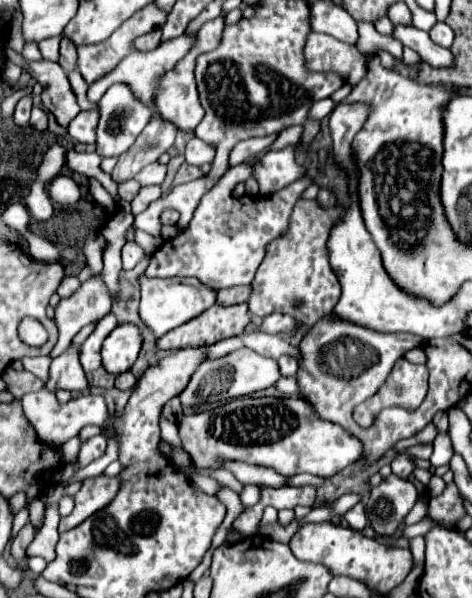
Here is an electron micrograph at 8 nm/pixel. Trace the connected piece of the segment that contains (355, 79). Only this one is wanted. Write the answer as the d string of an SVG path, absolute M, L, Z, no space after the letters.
M311 33L309 35L307 45L305 45L305 59L307 59L309 69L313 69L313 71L337 71L343 75L343 79L349 85L357 85L367 73L367 59L355 49L355 45L341 43L335 37L323 35L323 33Z

